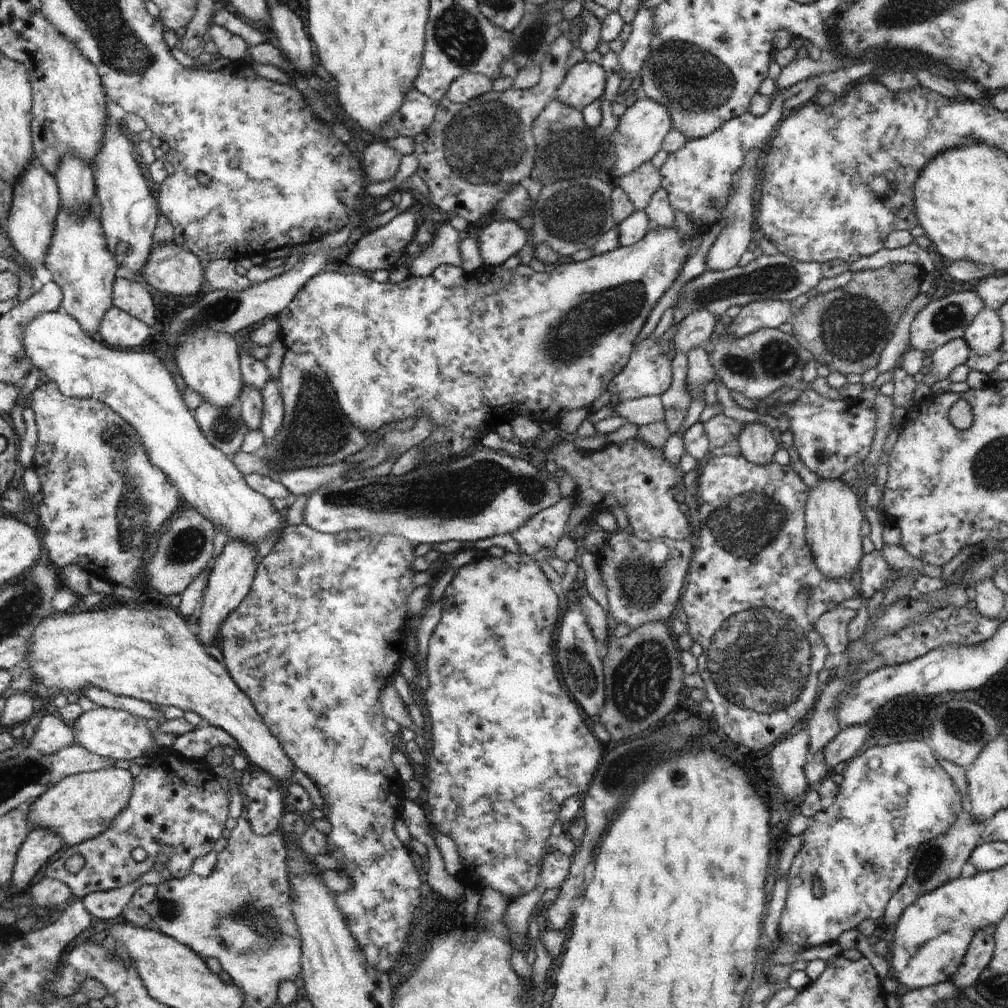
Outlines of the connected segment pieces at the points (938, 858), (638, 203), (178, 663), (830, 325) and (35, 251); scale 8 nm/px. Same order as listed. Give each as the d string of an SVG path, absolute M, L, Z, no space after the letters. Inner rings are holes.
M938 758L939 766L950 776L956 792L960 792L960 812L954 820L954 824L948 828L948 832L932 838L932 840L926 840L918 850L916 855L912 858L908 873L906 874L906 881L903 886L892 896L891 900L885 907L884 922L886 924L895 924L900 920L902 912L920 896L925 896L936 890L942 884L946 884L950 880L955 880L961 876L962 867L966 864L972 850L977 847L977 841L982 834L981 826L982 822L974 820L972 818L972 804L970 804L970 794L968 794L968 780L966 777L966 767L960 767L944 758Z
M644 162L636 170L618 177L619 188L632 200L635 211L644 211L654 192L661 186L662 178L658 168L651 162Z
M152 601L142 608L119 605L86 612L56 611L54 616L44 618L32 632L32 648L28 650L25 662L38 682L42 682L43 693L80 693L88 686L96 686L115 696L131 697L161 708L175 706L195 712L211 726L228 732L238 742L240 753L250 767L262 770L280 782L290 782L295 772L294 764L268 731L248 696L238 689L224 666L206 652L200 640L188 629L188 621L180 615L171 606Z
M889 263L876 270L853 272L852 280L843 288L825 294L810 297L792 317L794 338L802 348L806 348L819 365L826 365L831 372L840 372L844 376L863 375L864 372L878 365L888 340L896 328L906 306L919 294L921 283L927 274L914 264Z
M35 159L20 176L18 182L13 186L12 208L8 214L8 237L12 242L12 246L19 252L19 254L26 260L27 266L30 270L38 267L38 264L45 266L46 256L48 256L48 248L52 244L52 234L54 234L54 224L56 224L56 216L60 212L61 200L59 197L59 190L55 178L52 178L42 166L40 166Z

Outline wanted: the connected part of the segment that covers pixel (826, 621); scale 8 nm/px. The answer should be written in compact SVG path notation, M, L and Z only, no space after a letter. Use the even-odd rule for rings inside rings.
M838 606L835 610L826 612L816 620L816 632L824 640L829 654L843 654L850 642L847 636L848 624L857 616L856 610Z

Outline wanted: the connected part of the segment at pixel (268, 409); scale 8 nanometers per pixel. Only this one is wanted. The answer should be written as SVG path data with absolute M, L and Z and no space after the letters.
M270 380L266 387L260 391L263 399L263 410L260 430L264 434L265 440L274 440L278 430L282 428L284 422L284 408L279 382Z

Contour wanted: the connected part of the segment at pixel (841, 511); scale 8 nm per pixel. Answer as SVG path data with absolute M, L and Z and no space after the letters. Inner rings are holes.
M821 479L809 490L805 508L805 542L816 568L828 578L851 578L863 556L861 526L866 520L855 492L841 479Z

